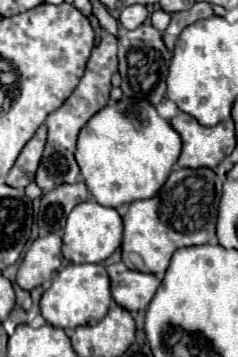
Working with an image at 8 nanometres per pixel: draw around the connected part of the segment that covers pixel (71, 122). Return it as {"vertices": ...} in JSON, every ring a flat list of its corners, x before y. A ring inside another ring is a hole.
{"vertices":[[105,33,101,43,93,49,93,53,87,61,85,75,79,81,79,85,75,87,75,91,71,93,71,97,57,111,53,111,45,121,49,135,47,135,47,145,45,145,45,151,43,151,41,165,37,169,37,179,35,179,35,183,43,191,49,191,49,189,53,189,61,183,73,183,73,181,79,179,79,165,73,157,75,141,77,141,79,129,93,117,93,113,97,113,97,109,103,109,109,103,111,75,115,71,117,71,117,37]]}

